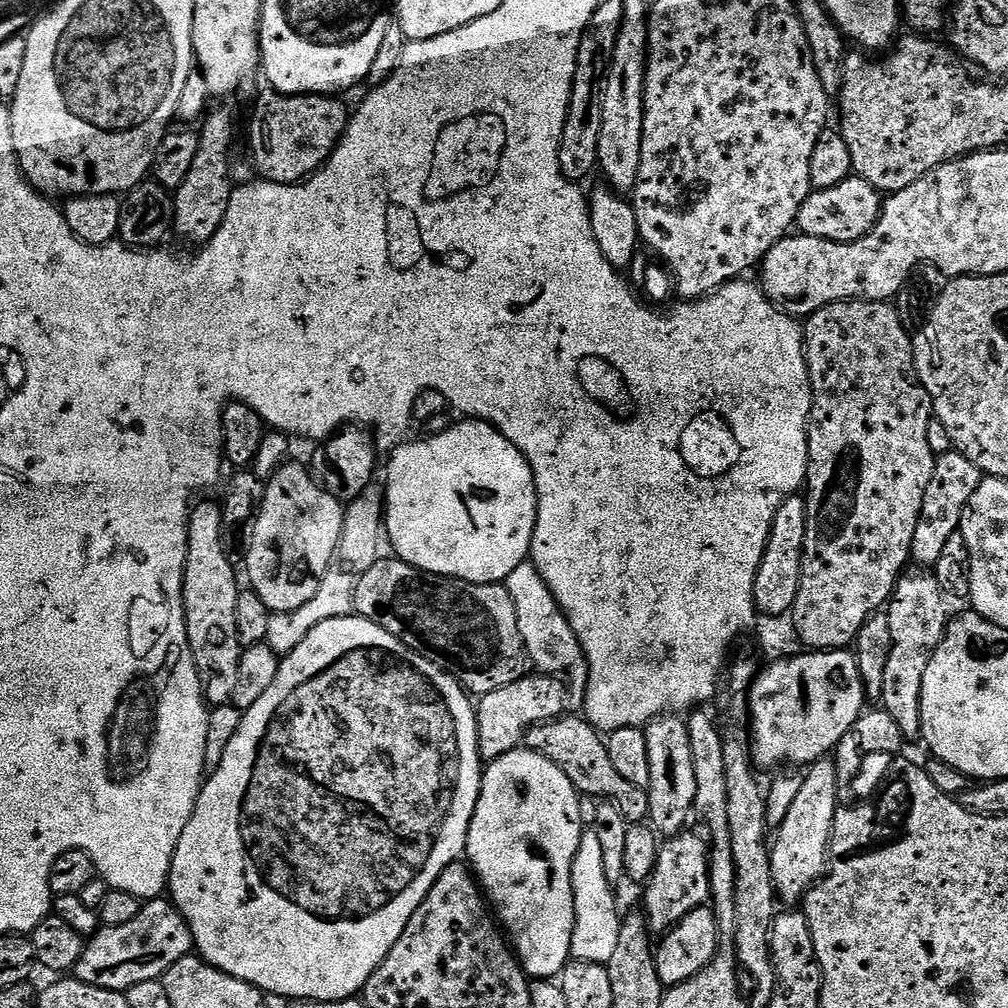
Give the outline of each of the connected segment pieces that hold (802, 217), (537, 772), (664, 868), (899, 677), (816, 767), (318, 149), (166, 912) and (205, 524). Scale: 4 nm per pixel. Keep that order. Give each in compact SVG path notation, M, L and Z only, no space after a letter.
M853 174L838 182L838 186L818 188L811 192L798 210L795 227L805 236L853 244L872 231L880 217L881 207L882 193L861 176Z
M521 746L499 756L483 769L480 797L468 831L466 860L491 911L498 917L524 975L536 980L559 977L572 955L574 890L572 867L586 824L580 821L582 797L550 758Z
M685 830L678 836L665 839L659 845L654 870L643 885L645 888L642 915L648 922L649 933L663 934L669 928L673 928L686 914L690 914L690 910L705 907L709 903L710 844L703 835L701 836L691 830Z
M928 570L916 571L920 572L909 571L897 579L891 603L886 608L890 622L890 656L886 658L879 698L882 711L898 722L908 742L920 736L922 678L926 678L926 666L930 666L930 658L938 650L950 619L950 611L944 605L946 593L938 586L935 575Z
M835 759L816 760L804 772L802 787L790 805L786 818L775 829L774 839L770 844L770 874L773 878L773 890L781 905L796 906L817 880L828 869L828 841L832 838L832 826L840 796L841 777L836 775Z
M275 90L267 91L261 94L252 112L252 129L248 132L252 160L260 171L261 181L299 184L328 163L348 129L350 108L332 94L286 96Z
M157 898L147 901L141 907L134 922L125 922L113 928L101 927L93 936L87 937L74 976L90 986L127 993L128 988L138 986L138 982L161 979L165 970L174 966L174 962L193 955L193 952L192 935L186 918L182 918L175 904Z
M197 503L191 509L188 518L188 553L186 554L186 566L184 567L184 617L186 618L186 630L188 631L188 641L190 642L190 650L192 657L196 663L196 669L200 675L200 681L204 687L204 699L209 705L229 703L234 694L234 686L238 686L238 666L240 665L240 639L238 638L238 594L241 592L241 585L236 585L236 572L232 569L232 560L228 557L228 552L224 549L224 535L226 529L224 526L224 514L219 503L216 504L200 504Z

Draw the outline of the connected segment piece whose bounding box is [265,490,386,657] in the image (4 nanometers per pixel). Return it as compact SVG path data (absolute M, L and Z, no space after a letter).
M376 490L365 492L347 505L340 547L336 559L332 561L328 572L322 578L318 594L314 594L314 598L310 598L310 602L306 602L306 606L299 607L298 610L272 613L265 643L277 652L277 655L290 655L298 646L298 642L302 642L302 638L306 638L306 634L314 630L314 626L330 618L353 615L358 582L362 574L366 574L366 570L370 570L370 566L374 566L382 556L380 540L382 544L382 517L385 507L381 493Z

